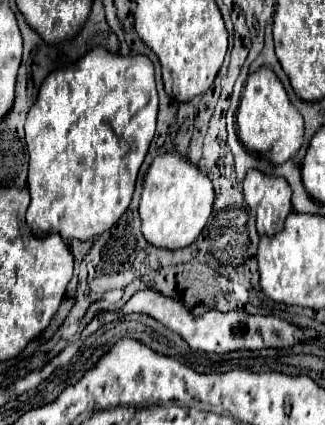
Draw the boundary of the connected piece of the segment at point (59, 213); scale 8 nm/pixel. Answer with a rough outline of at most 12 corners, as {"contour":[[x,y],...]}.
{"contour":[[93,48],[27,114],[35,236],[127,210],[153,62]]}

